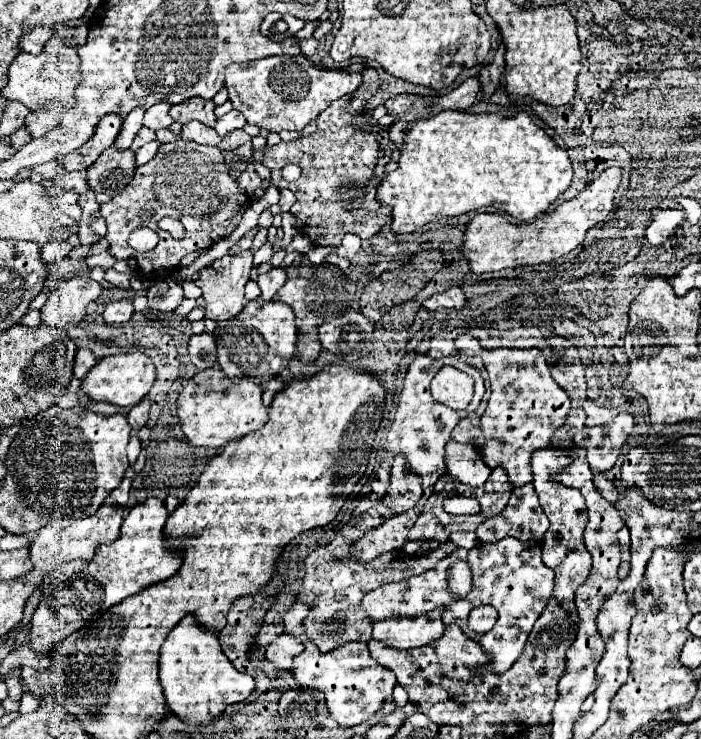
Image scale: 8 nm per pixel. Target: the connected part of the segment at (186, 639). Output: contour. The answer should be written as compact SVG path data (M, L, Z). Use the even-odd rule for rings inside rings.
M186 615L168 633L160 649L160 683L170 711L188 723L208 723L218 717L226 705L240 703L254 691L254 677L234 669L216 633L200 625L194 615Z

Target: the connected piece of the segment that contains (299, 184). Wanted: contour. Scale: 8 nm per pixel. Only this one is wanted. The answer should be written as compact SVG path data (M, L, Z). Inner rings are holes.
M370 67L364 69L360 87L354 93L340 97L324 113L320 113L316 119L316 133L266 147L264 165L272 171L272 175L280 175L282 167L288 163L296 163L302 169L298 181L282 181L282 187L288 187L296 195L296 203L290 211L296 217L298 231L306 233L314 245L336 247L346 233L356 233L360 239L368 239L374 233L380 233L382 225L390 223L390 219L380 219L378 215L380 203L376 199L376 187L380 181L374 177L374 167L384 151L380 149L374 133L354 129L350 121L352 115L362 111L364 95L374 95L378 87L378 73Z

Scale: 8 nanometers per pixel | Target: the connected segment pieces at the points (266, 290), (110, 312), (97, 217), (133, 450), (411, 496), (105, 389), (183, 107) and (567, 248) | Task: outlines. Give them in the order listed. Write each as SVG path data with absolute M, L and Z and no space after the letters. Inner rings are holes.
M272 267L270 271L260 273L258 275L258 287L262 289L260 299L270 301L274 297L274 293L284 285L284 281L286 281L286 269L284 267Z
M122 299L122 301L110 301L102 313L106 323L126 323L134 313L134 307Z
M86 191L84 195L80 195L78 205L82 207L82 217L78 221L80 243L94 245L96 241L100 241L106 235L106 221L100 213L100 203L96 201L94 191Z
M131 436L126 451L128 460L132 466L141 452L141 443L136 436Z
M396 455L394 465L392 465L392 483L387 493L379 499L376 512L379 512L379 525L390 515L394 513L402 513L406 509L410 509L412 505L416 505L416 501L422 495L422 480L420 475L412 473L410 467L406 465L404 457Z
M132 351L132 353L108 355L108 357L100 359L88 371L88 377L84 377L80 389L94 401L106 401L106 403L120 405L120 407L132 407L146 397L154 379L156 379L156 373L154 373L152 361L140 351Z
M192 97L180 105L174 105L170 109L170 115L174 121L178 123L188 123L192 119L198 119L202 121L204 125L208 127L214 127L216 123L216 115L214 115L214 109L216 109L216 103L214 101L206 101L202 97Z
M608 167L598 179L588 183L578 197L562 203L556 211L544 213L532 223L514 225L508 223L500 213L478 213L464 231L464 257L468 259L470 269L480 275L500 271L506 267L550 263L560 259L584 241L588 229L612 217L614 197L620 184L620 169Z

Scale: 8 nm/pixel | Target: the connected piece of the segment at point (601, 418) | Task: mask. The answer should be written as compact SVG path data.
M590 399L584 401L584 411L586 411L586 425L604 425L608 423L618 411L616 409L606 409L606 407L598 407L596 403L592 403Z

